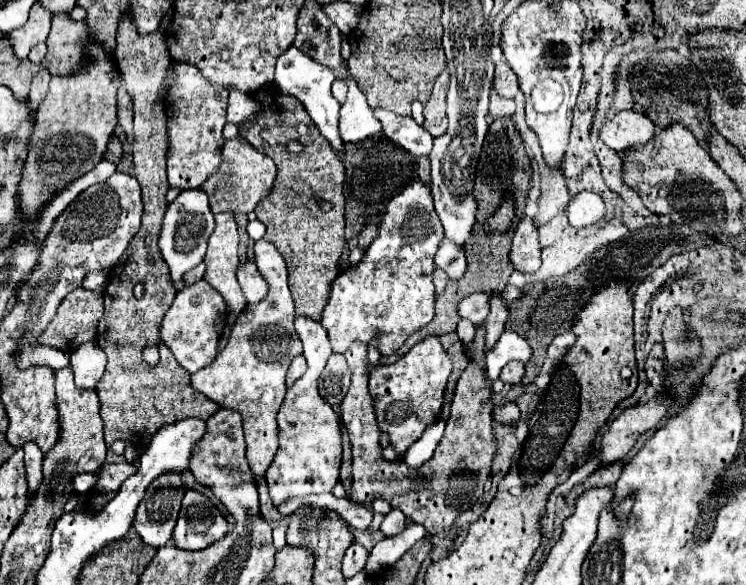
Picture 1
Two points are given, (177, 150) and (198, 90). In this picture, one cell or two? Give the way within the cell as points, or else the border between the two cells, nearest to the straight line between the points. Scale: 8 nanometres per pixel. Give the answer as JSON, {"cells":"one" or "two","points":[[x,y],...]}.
{"cells":"one","points":[[180,145]]}

